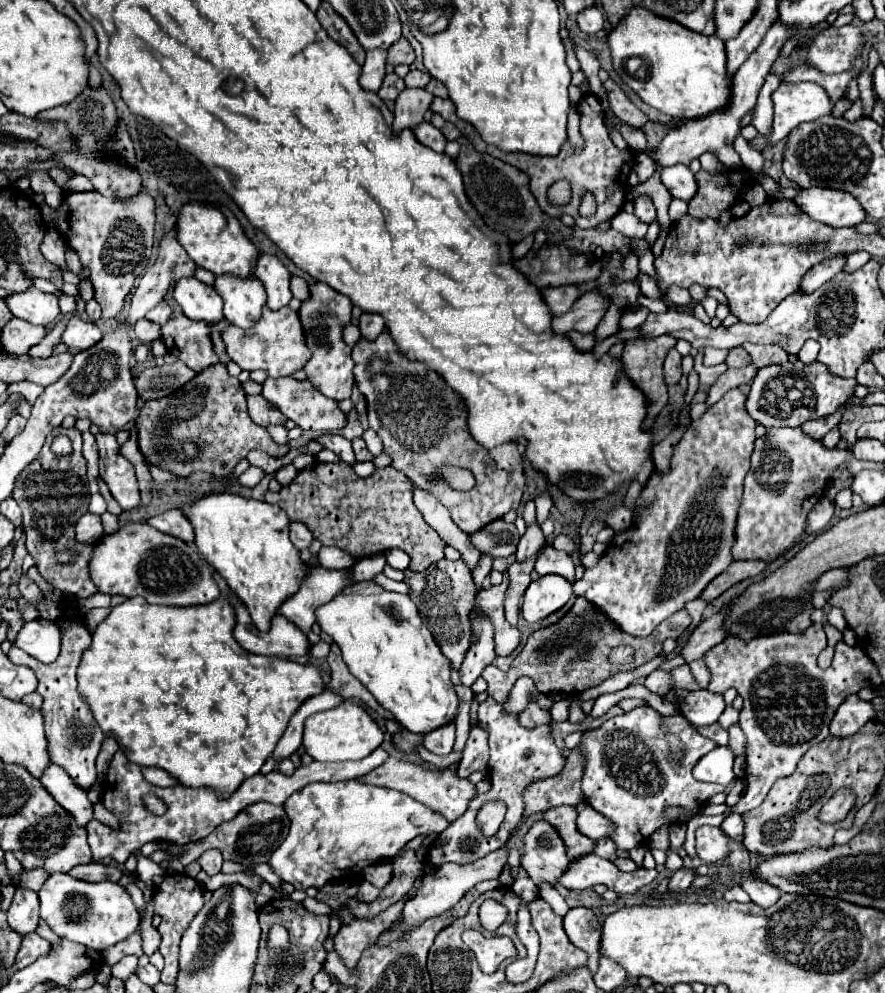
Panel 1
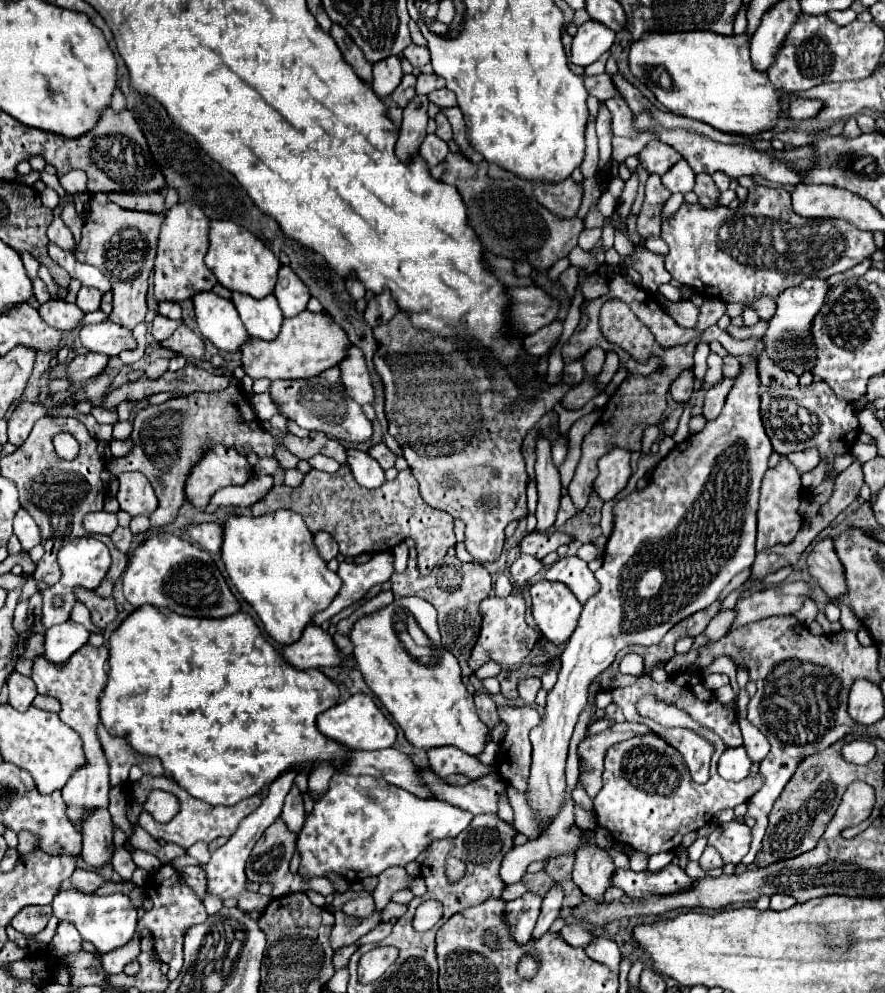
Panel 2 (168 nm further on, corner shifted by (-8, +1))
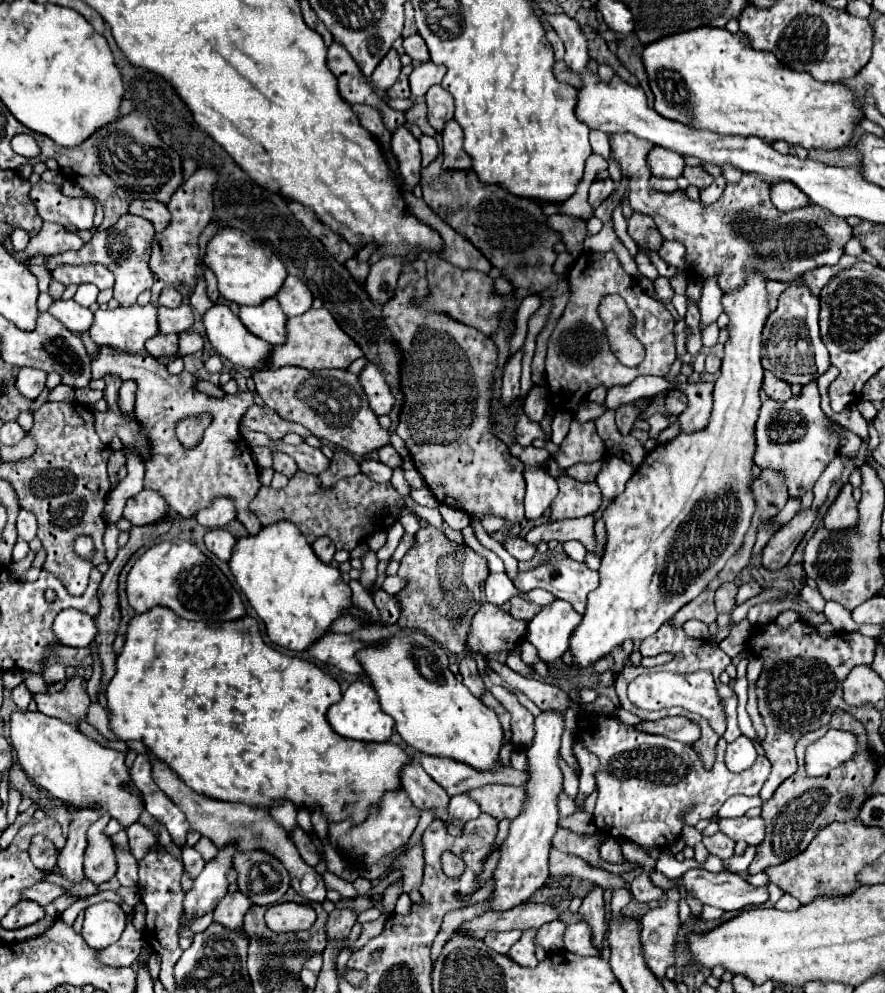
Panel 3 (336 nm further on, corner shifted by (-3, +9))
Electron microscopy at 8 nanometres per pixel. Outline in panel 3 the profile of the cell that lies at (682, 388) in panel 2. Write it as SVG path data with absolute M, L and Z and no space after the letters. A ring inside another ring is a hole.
M670 391L666 397L666 415L680 415L688 407L688 399L680 391Z

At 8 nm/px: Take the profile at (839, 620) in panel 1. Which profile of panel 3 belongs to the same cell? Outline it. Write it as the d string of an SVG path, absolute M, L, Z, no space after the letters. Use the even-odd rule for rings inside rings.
M804 585L802 587L802 591L800 591L800 595L804 597L804 601L808 603L808 605L812 605L812 609L816 609L816 611L822 611L824 609L824 599L822 599L822 595L818 593L818 589L812 589L812 587L808 587L808 585Z

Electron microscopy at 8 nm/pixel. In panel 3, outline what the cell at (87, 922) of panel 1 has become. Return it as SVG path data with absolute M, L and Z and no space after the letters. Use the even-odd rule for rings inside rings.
M102 901L86 909L80 935L92 949L104 949L120 939L124 927L126 913L122 907L110 901Z

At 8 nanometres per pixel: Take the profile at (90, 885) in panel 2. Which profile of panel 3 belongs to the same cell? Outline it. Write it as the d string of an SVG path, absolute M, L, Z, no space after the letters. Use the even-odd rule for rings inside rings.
M40 881L40 883L34 883L32 887L24 889L22 893L22 899L30 899L30 901L36 901L38 905L46 907L50 901L54 901L56 897L60 897L64 891L54 885L54 883L48 883L48 881Z

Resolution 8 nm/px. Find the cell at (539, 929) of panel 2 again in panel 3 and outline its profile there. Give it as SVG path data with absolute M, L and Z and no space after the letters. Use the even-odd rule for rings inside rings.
M528 929L528 933L522 933L520 941L516 945L512 945L512 949L508 951L508 957L522 965L522 967L534 967L538 961L534 957L534 945L532 945L532 937L534 937L534 929Z

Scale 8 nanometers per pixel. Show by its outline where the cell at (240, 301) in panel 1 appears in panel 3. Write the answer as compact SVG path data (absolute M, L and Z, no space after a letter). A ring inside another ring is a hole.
M276 299L264 301L264 305L258 307L240 309L240 321L250 333L272 345L282 345L286 341L288 317L284 315Z

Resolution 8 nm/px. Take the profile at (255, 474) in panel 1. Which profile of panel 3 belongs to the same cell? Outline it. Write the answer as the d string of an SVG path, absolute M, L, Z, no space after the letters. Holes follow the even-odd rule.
M220 497L220 499L214 499L208 509L202 509L196 515L196 521L206 529L216 529L216 527L220 529L220 527L228 525L234 519L234 515L236 515L234 501Z

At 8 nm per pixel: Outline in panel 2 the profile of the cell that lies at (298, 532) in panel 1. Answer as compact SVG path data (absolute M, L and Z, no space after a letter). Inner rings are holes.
M319 531L315 533L315 545L319 549L319 555L325 559L325 561L331 561L337 557L339 549L337 549L337 541L327 533L327 531Z

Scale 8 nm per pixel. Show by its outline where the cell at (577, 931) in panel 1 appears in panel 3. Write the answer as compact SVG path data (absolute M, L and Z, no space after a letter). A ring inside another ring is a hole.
M554 919L546 925L542 925L536 931L534 945L544 947L548 953L560 953L564 951L564 923L560 919Z

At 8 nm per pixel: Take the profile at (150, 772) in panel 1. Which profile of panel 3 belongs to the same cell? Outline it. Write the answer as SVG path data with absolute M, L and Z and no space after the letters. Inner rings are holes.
M75 677L65 684L64 689L60 693L32 693L36 705L38 705L38 711L42 711L44 715L54 715L56 719L62 719L62 721L68 721L68 723L74 723L78 725L82 731L86 731L90 737L96 737L100 741L104 741L106 745L126 753L128 747L124 741L106 741L92 725L88 725L82 717L86 713L86 707L90 705L90 699L84 685L84 679Z

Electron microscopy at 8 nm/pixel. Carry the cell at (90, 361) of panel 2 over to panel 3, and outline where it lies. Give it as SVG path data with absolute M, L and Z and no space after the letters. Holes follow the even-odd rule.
M100 347L92 359L92 379L100 379L106 373L118 375L124 381L132 379L138 385L134 413L142 429L148 431L146 437L150 443L150 459L146 461L144 489L160 493L160 497L164 497L170 509L184 519L190 519L198 511L210 507L212 499L228 497L234 501L236 519L248 529L250 535L256 535L262 523L248 509L248 505L260 489L258 465L252 459L250 447L242 440L238 427L235 426L238 425L238 417L242 417L244 411L250 405L254 405L252 391L212 397L196 389L196 377L188 371L182 371L180 375L170 375L166 371L166 365L148 355L126 355L114 351L112 347ZM198 413L210 413L212 423L204 431L204 437L198 447L184 449L174 433L176 423L188 415Z

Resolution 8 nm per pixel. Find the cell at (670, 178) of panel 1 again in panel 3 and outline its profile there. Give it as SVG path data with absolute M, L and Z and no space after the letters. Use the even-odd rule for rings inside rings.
M652 147L648 153L648 167L650 173L654 177L666 177L666 179L678 179L684 171L684 157L668 151L668 149L660 149L660 147Z

